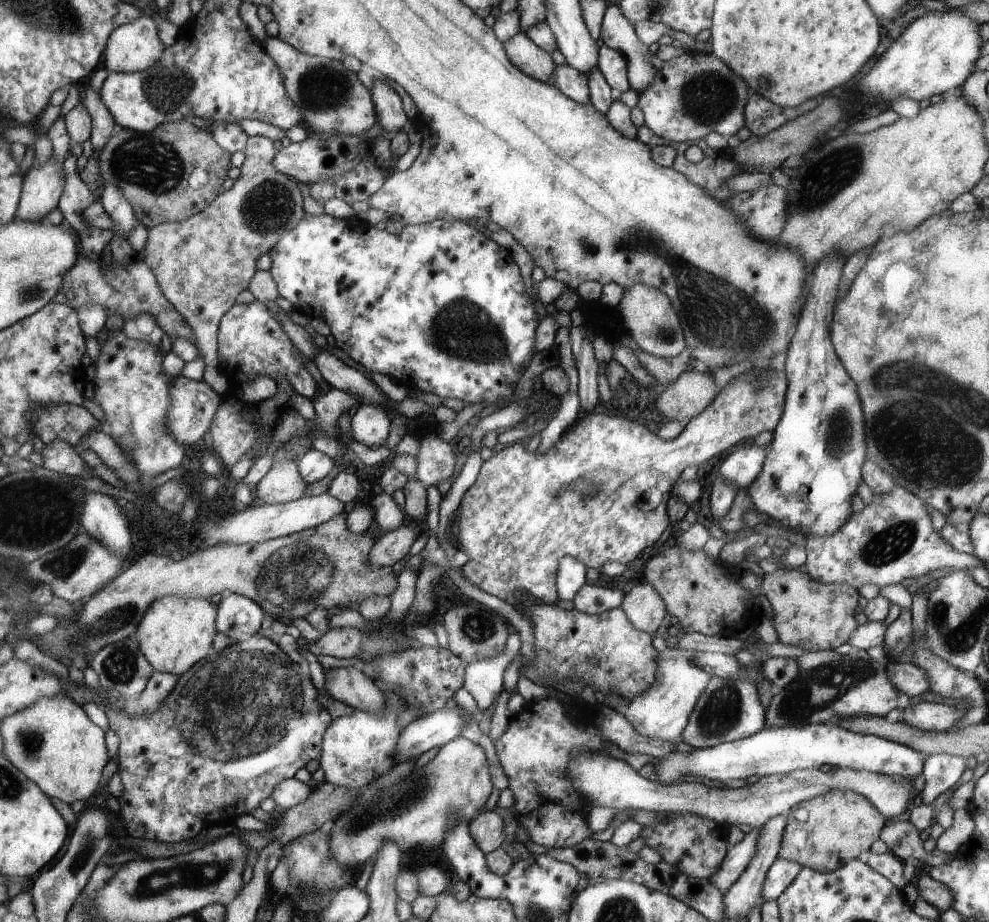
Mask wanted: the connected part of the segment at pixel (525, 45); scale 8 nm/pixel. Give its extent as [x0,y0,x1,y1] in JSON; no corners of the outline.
[503,32,557,84]

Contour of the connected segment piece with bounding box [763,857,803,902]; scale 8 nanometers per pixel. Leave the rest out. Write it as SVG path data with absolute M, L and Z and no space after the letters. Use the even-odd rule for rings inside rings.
M777 857L765 876L763 884L765 902L768 900L777 900L784 890L786 890L786 887L794 882L802 867L801 864Z

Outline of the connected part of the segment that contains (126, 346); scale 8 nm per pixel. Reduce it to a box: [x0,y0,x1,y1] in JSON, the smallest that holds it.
[93,329,186,479]

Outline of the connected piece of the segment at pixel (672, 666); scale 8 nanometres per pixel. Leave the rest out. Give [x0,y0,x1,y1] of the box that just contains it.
[623,646,713,744]

